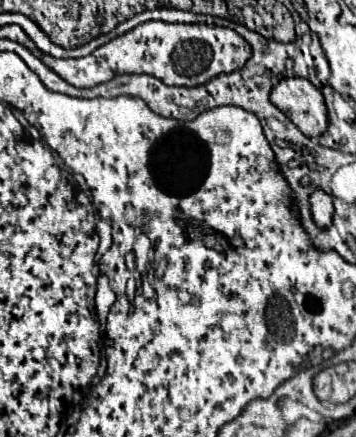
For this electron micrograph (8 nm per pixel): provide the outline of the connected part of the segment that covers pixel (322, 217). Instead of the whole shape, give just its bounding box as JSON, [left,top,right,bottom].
[310,190,334,228]

